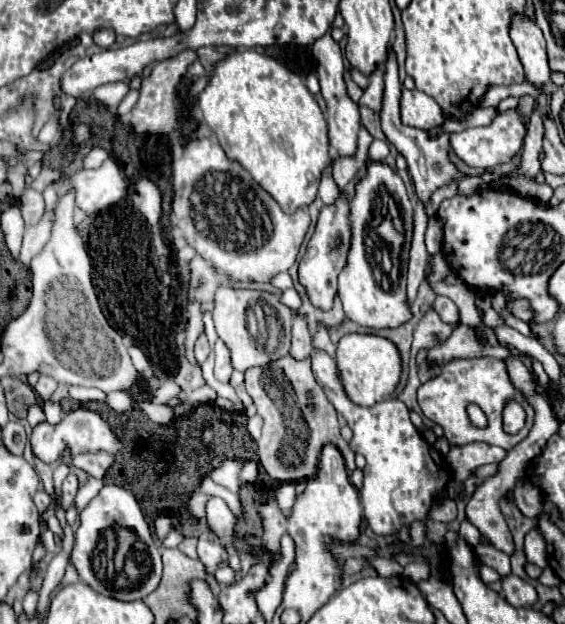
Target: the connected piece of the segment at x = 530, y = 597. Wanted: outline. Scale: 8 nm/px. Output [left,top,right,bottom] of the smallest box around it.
[502,573,536,607]

